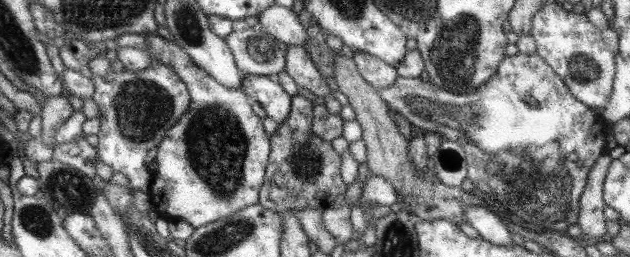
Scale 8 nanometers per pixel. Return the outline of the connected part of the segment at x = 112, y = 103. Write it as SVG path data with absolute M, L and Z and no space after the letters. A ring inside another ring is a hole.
M158 59L152 61L153 64L144 71L116 71L108 70L106 76L95 76L92 74L91 82L94 84L94 102L100 109L101 127L97 134L98 144L97 150L100 159L104 164L111 166L114 172L122 172L128 177L132 188L149 192L153 180L150 174L144 168L148 150L154 148L156 144L160 144L161 140L166 136L167 132L179 122L180 116L187 111L191 104L191 94L184 82L172 68L168 68L166 64L160 64Z

